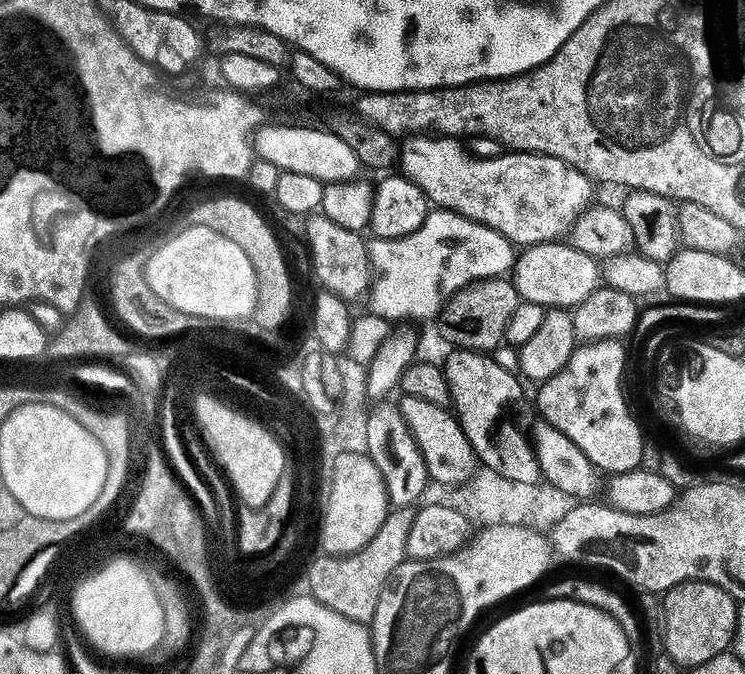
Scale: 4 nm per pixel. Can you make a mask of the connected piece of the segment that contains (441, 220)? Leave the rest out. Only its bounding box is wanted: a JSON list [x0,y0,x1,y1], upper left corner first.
[370,210,518,322]

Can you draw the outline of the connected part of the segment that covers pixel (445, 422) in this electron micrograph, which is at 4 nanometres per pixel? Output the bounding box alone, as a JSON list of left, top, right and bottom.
[398,396,478,486]

